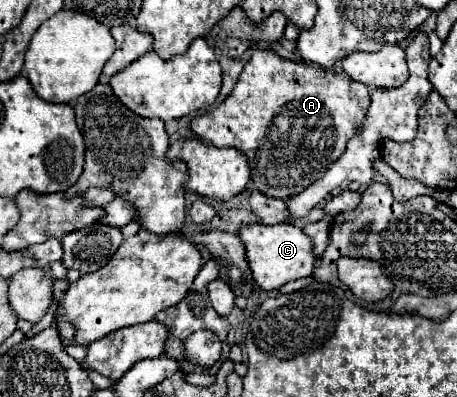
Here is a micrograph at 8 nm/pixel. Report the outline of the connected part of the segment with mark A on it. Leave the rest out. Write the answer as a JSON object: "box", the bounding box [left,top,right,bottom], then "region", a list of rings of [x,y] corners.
{"box":[190,49,370,199],"region":[[[270,49],[252,53],[232,93],[212,111],[190,121],[192,131],[216,145],[240,149],[250,163],[252,187],[286,199],[320,179],[340,159],[370,107],[370,91],[360,81],[282,59]]]}

